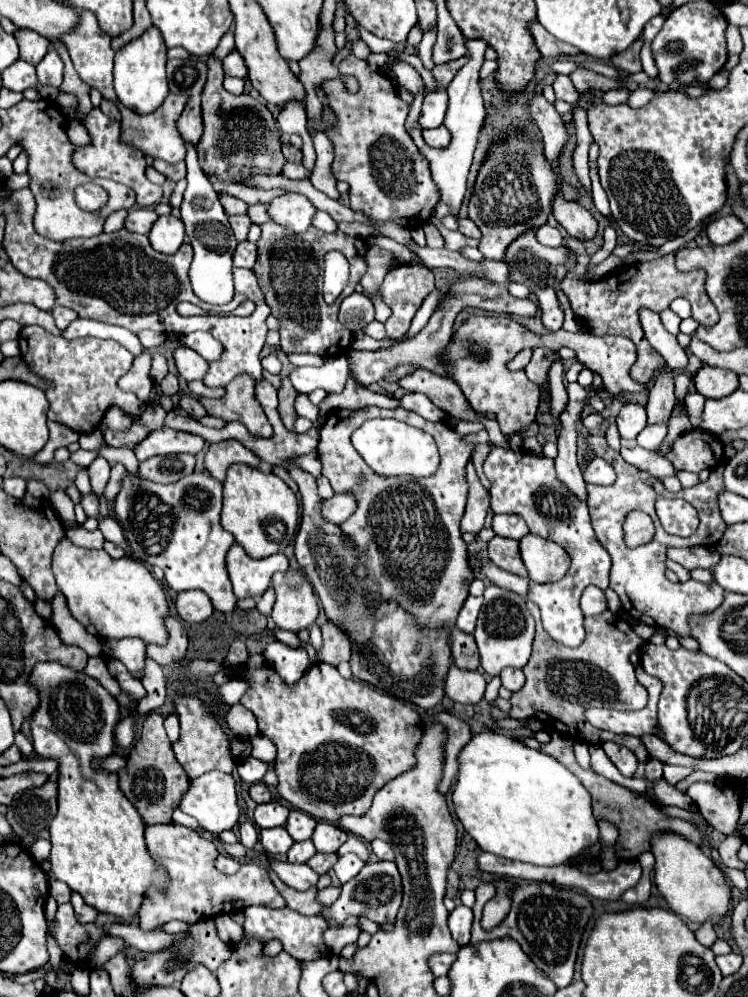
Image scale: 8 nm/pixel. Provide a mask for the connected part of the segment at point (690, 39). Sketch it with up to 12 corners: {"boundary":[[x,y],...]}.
{"boundary":[[712,1],[672,9],[650,45],[668,87],[708,83],[728,59]]}

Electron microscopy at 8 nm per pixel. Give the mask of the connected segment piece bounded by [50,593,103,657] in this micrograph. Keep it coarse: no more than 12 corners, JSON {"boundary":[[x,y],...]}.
{"boundary":[[62,593],[54,597],[53,624],[64,644],[89,657],[102,654],[100,639],[72,617]]}

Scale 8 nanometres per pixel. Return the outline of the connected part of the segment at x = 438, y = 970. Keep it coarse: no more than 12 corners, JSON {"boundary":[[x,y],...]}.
{"boundary":[[456,955],[432,957],[430,969],[436,977],[446,977]]}

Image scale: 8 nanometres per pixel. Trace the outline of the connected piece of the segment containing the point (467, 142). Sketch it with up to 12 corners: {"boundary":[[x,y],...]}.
{"boundary":[[466,41],[470,61],[448,85],[448,149],[411,132],[430,161],[440,199],[458,215],[476,137],[486,115],[478,71],[484,41]]}

